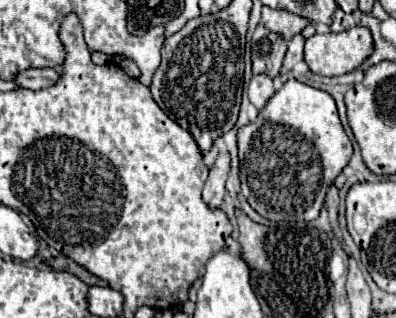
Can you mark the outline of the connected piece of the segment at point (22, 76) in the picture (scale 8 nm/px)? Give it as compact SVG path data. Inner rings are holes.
M26 69L16 75L16 83L24 89L46 89L60 79L58 69Z

